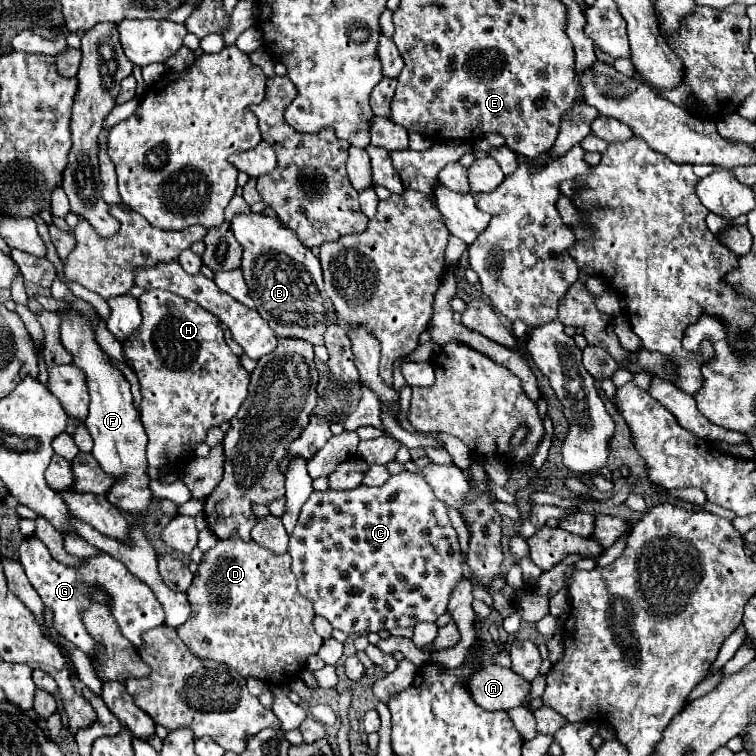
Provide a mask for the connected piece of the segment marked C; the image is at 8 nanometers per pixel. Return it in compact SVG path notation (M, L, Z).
M403 470L401 474L391 476L381 488L369 488L369 486L359 486L353 488L351 492L313 492L309 500L303 504L297 526L293 530L293 536L289 538L289 554L293 558L293 572L299 582L299 594L307 600L313 602L315 614L327 618L335 630L341 630L345 634L355 634L355 636L365 636L369 632L381 632L381 630L393 630L397 626L415 626L419 622L435 622L441 614L447 612L449 596L463 578L463 558L457 542L457 532L451 526L451 520L447 516L447 508L443 502L435 498L431 492L431 486L423 480L421 474Z

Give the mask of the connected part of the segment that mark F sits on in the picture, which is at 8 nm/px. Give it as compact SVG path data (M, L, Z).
M71 304L69 310L63 312L61 342L73 354L73 364L87 374L91 404L89 404L89 416L85 418L85 426L95 442L91 454L99 462L101 470L115 478L115 484L107 490L105 498L121 512L141 516L147 512L153 492L149 490L151 478L147 476L147 458L145 458L147 434L143 424L139 424L139 412L133 406L133 396L129 390L131 386L123 378L123 374L111 366L109 356L95 342L93 326L85 318L81 318L71 308Z

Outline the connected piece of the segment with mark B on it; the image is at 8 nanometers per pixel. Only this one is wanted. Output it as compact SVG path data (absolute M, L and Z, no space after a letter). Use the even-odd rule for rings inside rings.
M263 212L235 214L231 230L243 248L243 278L261 318L267 320L277 336L303 338L311 344L323 344L323 332L335 322L335 310L323 292L319 258L303 246L295 232L283 226L279 218L265 216Z

